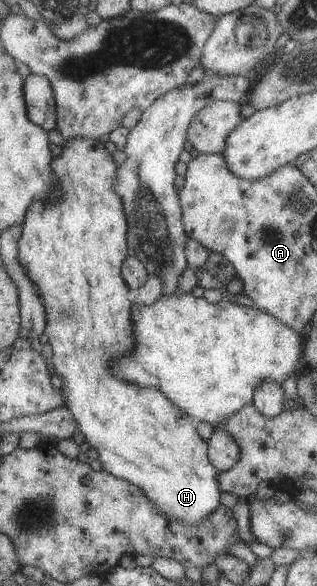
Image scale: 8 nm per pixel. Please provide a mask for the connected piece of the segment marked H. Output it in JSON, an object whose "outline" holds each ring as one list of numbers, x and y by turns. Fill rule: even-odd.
{"outline":[[71,138,67,139,64,146,61,146,61,154,55,158,53,162,53,168,55,168,55,174,57,174,57,180,59,180,59,188,61,188,61,198,59,198,59,204,55,206,41,206,39,202,35,202,31,206,31,210,27,212,27,218,25,218,25,224,23,224,23,230,17,243,17,260,21,263,21,266,27,273,27,276,31,279,31,282,38,288,40,297,43,298,45,312,47,312,47,328,46,335,49,338,48,342,51,342,51,350,53,350,53,366,55,366,55,374,63,380,63,386,61,387,61,394,63,394,63,400,65,400,65,407,71,410,73,418,77,420,79,424,79,431,83,432,86,442,89,446,93,446,99,454,99,462,103,466,102,470,113,474,115,478,123,478,129,482,129,484,135,484,137,488,143,490,143,494,155,504,157,512,159,514,165,514,169,519,179,520,184,526,193,526,193,524,199,524,201,518,209,516,215,508,220,504,219,497,221,496,222,490,219,488,219,482,217,482,218,470,211,464,208,456,208,442,205,442,201,436,197,433,196,422,192,417,189,416,184,410,177,408,163,394,159,392,157,388,141,388,137,384,131,384,131,382,123,382,115,376,111,376,111,362,123,358,123,356,129,356,135,348,135,338,133,338,133,322,131,322,131,302,132,291,123,280,122,275,122,264,127,256,127,218,125,218,125,210,123,210,123,202,121,198,115,194,113,190,113,182,115,182,115,176,119,174,119,165,115,164,115,160,99,139,93,138]]}

